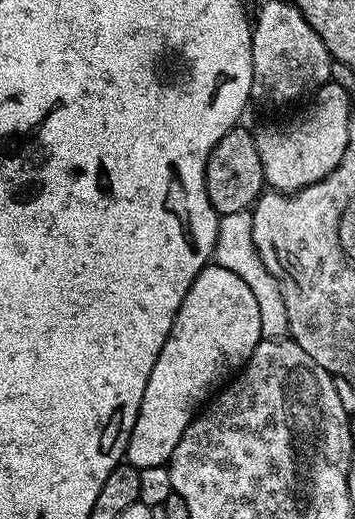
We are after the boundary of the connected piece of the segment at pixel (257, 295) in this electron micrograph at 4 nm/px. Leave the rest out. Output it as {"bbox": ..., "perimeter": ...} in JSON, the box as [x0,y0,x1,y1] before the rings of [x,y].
{"bbox":[213,211,288,337],"perimeter":[[[250,211],[229,214],[220,219],[213,260],[214,263],[225,266],[225,270],[233,270],[233,274],[237,274],[237,278],[241,278],[249,286],[249,290],[253,290],[253,299],[257,302],[257,310],[261,310],[261,330],[264,337],[286,337],[288,331],[285,302],[279,289],[279,283],[267,269],[265,262],[261,262],[255,249]]]}

